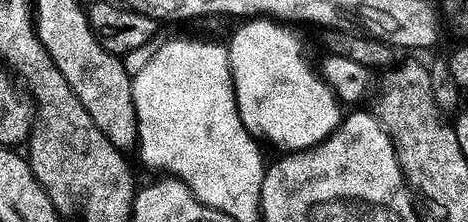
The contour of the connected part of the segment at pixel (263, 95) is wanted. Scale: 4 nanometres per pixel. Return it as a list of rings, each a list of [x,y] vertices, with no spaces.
[[[256,17],[244,22],[229,42],[236,101],[245,129],[256,140],[272,143],[279,153],[298,154],[324,143],[345,118],[342,102],[322,74],[309,63],[305,47],[292,26],[270,17]]]

